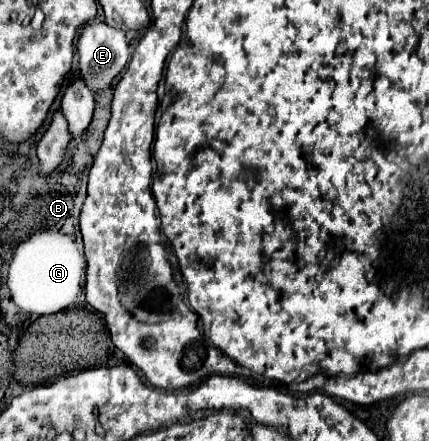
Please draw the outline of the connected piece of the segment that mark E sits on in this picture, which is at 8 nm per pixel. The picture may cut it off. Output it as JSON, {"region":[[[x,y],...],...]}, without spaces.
{"region":[[[89,22],[83,26],[83,34],[77,42],[79,52],[79,72],[83,82],[93,90],[93,94],[111,88],[113,80],[123,72],[129,62],[129,44],[123,30],[115,30],[105,22]]]}

